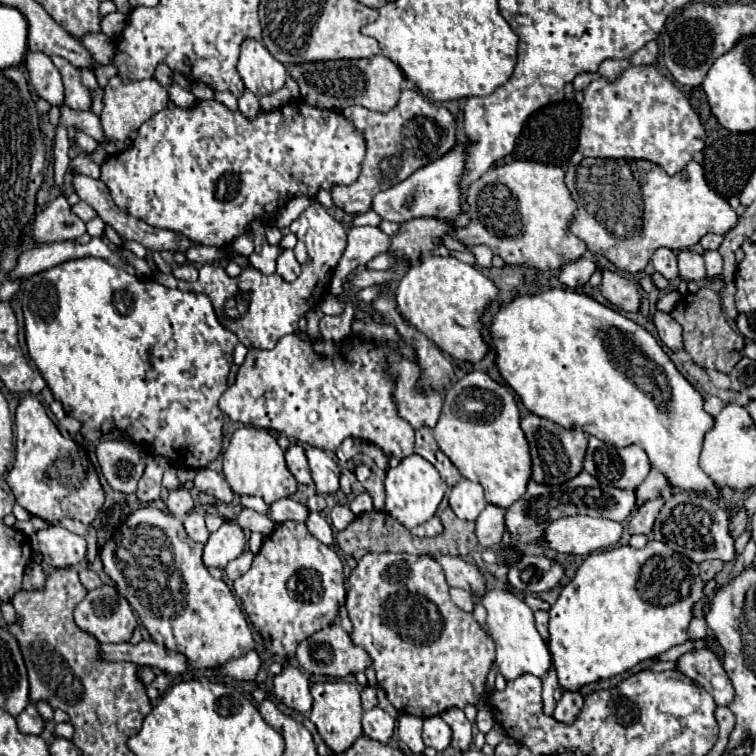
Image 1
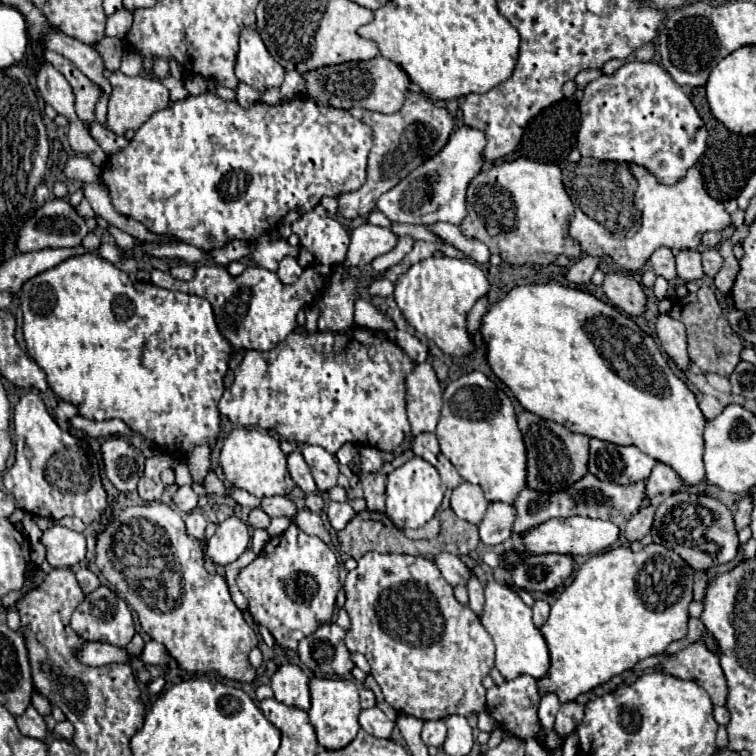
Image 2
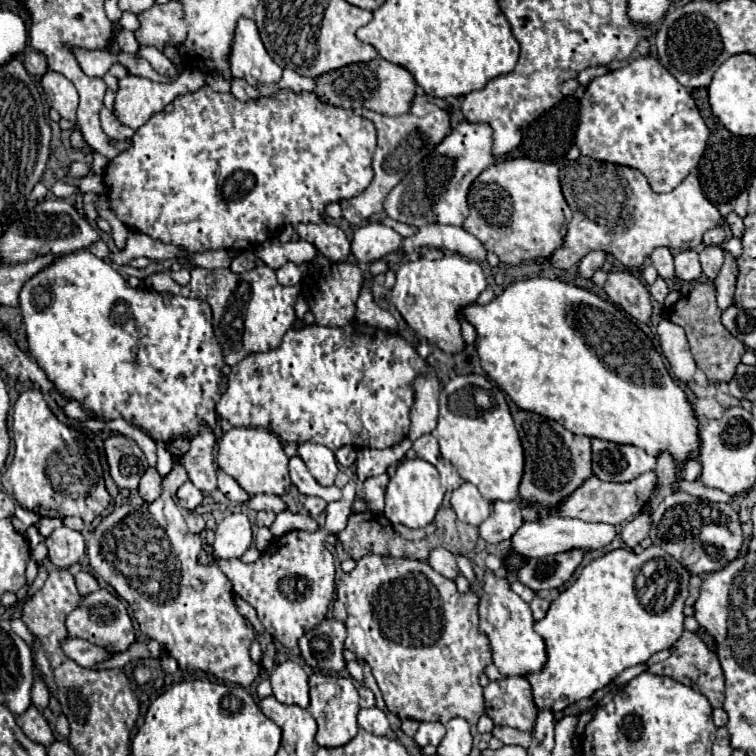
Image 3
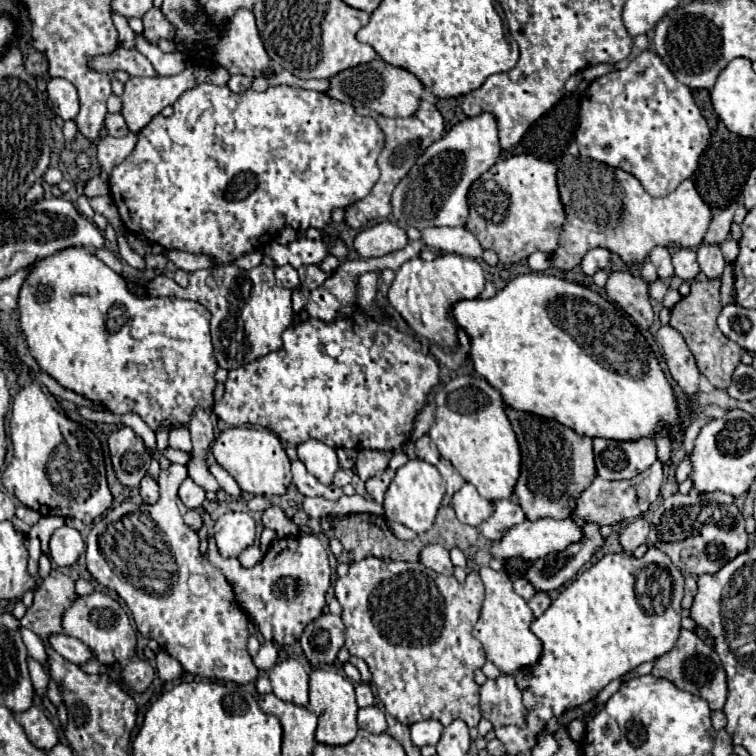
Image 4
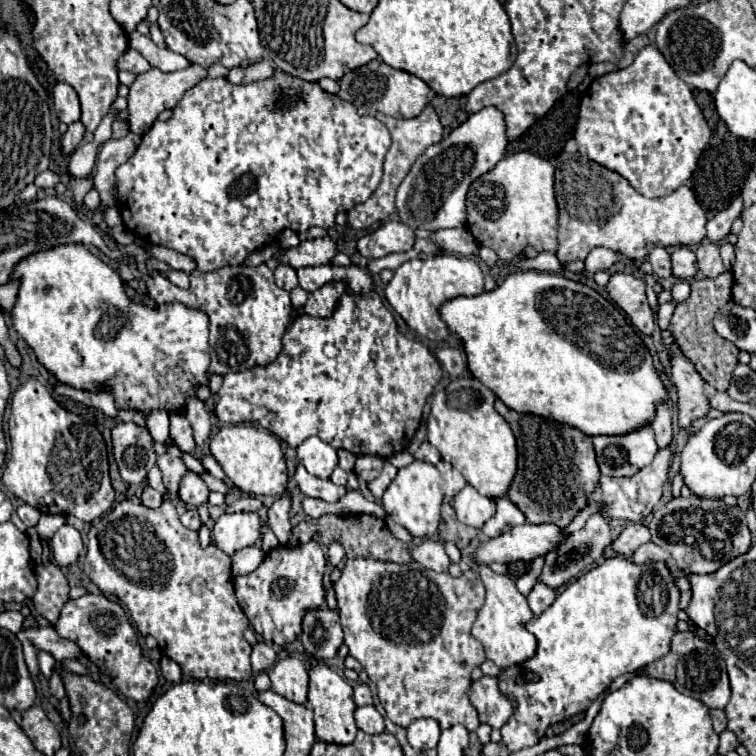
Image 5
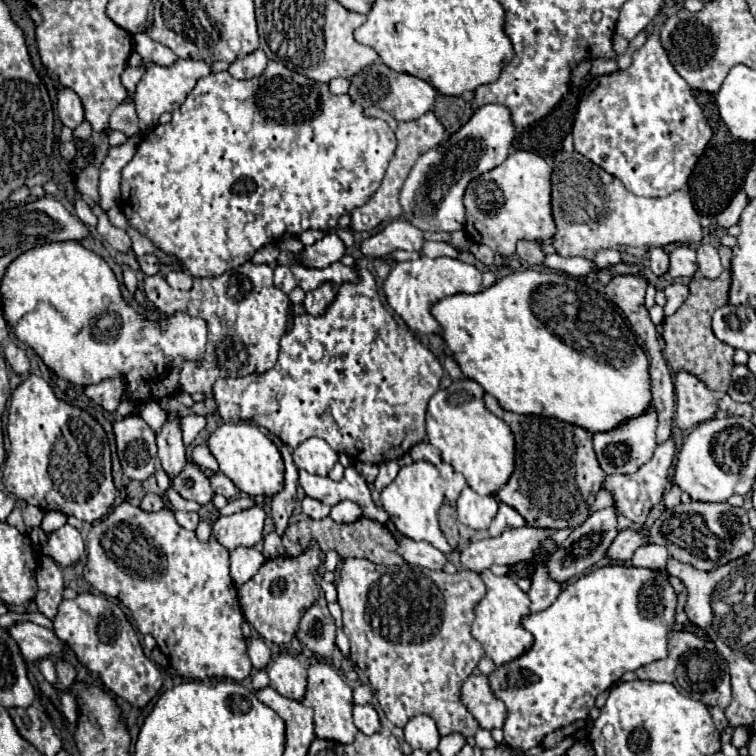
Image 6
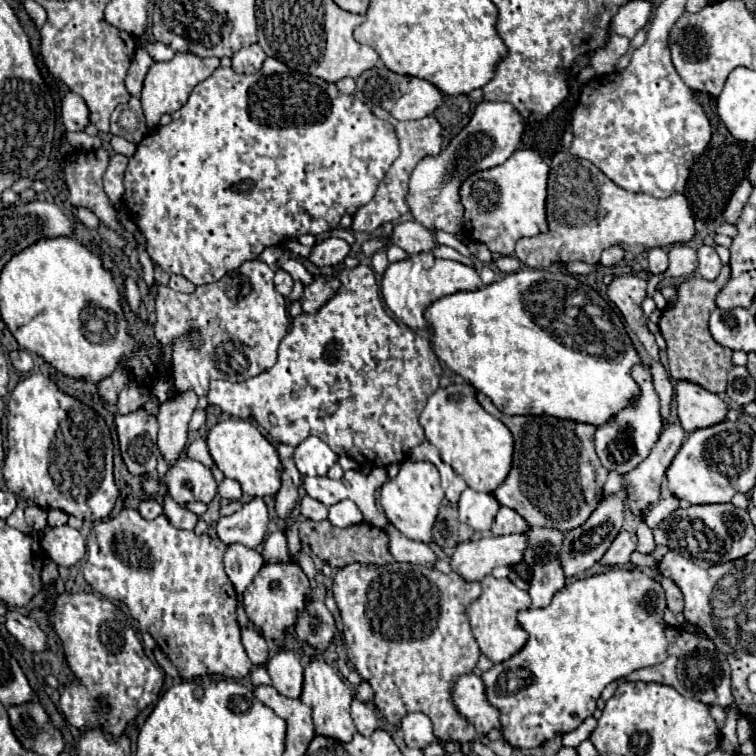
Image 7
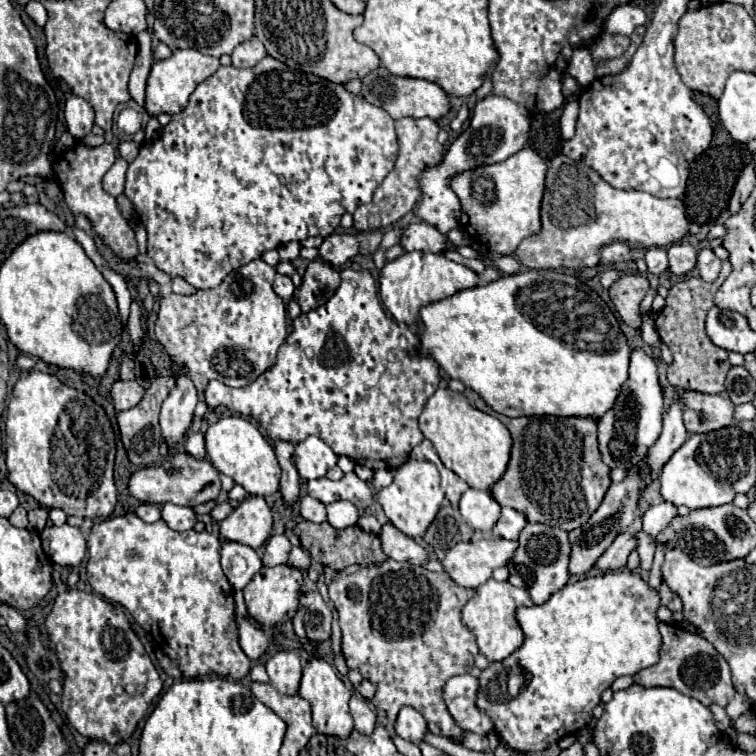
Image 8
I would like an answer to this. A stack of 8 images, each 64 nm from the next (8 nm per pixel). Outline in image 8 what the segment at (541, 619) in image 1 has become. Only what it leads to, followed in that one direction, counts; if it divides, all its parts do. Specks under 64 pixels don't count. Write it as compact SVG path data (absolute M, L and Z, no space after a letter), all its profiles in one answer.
M528 522L518 538L518 548L512 556L514 564L524 564L530 570L534 570L536 582L530 588L530 596L534 604L544 604L554 592L566 586L568 582L568 564L570 564L570 540L568 532L560 528L552 528L548 524L538 524L538 522Z

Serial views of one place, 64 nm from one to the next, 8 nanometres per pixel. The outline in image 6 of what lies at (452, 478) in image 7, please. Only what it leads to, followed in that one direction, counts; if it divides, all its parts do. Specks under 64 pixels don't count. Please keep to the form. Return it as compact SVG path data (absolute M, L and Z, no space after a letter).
M446 462L442 463L438 469L444 481L445 498L450 504L454 504L461 491L467 486L466 480Z

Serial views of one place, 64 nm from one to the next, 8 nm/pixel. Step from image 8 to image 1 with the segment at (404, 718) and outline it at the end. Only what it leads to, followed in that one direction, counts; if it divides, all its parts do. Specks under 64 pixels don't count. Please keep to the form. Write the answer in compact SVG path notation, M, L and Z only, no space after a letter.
M432 716L432 718L426 718L426 720L424 720L422 738L424 738L424 744L426 744L426 746L432 746L432 748L436 748L438 752L442 752L444 748L450 746L452 732L450 732L448 724L446 724L440 716Z

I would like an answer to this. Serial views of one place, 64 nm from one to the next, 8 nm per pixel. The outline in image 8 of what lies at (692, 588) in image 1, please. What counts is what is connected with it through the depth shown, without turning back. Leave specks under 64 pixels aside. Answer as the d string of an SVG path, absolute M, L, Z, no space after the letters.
M622 570L622 572L612 572L612 574L604 574L604 576L594 576L594 578L584 578L578 580L574 584L566 584L562 590L558 590L556 594L550 596L548 602L540 604L540 606L520 606L516 610L516 620L524 632L524 644L510 654L508 658L504 658L502 662L492 662L486 670L482 670L480 674L480 688L478 688L478 698L476 698L476 706L492 720L494 730L500 736L500 742L516 752L542 752L548 746L560 742L562 738L576 734L584 724L588 724L592 720L592 710L600 704L600 696L604 690L608 690L612 686L612 682L620 676L634 676L640 670L656 664L656 660L660 660L658 650L660 650L660 632L658 632L658 618L656 618L656 610L660 608L660 598L658 592L654 592L636 572L630 570Z

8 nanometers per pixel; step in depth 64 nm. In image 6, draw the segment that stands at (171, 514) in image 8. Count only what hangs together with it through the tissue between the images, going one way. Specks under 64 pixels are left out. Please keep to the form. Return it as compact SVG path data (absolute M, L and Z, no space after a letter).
M174 512L174 516L176 516L176 522L182 526L182 528L186 528L186 530L196 530L196 526L198 526L198 514L196 512Z

